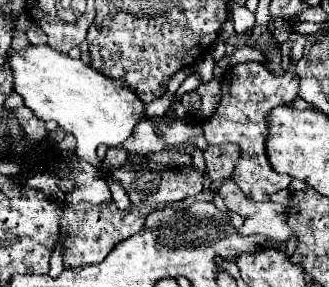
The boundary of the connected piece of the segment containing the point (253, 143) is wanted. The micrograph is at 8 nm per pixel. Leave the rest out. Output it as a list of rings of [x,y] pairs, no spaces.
[[[238,64],[234,68],[228,68],[222,76],[222,98],[216,112],[204,122],[204,136],[208,144],[224,144],[234,142],[242,148],[240,160],[236,164],[236,170],[232,178],[236,180],[238,188],[254,202],[270,200],[272,192],[278,192],[282,188],[288,188],[290,176],[274,172],[266,156],[266,140],[268,140],[268,114],[276,106],[292,106],[298,98],[298,76],[286,74],[286,76],[274,76],[268,68],[262,64]]]

